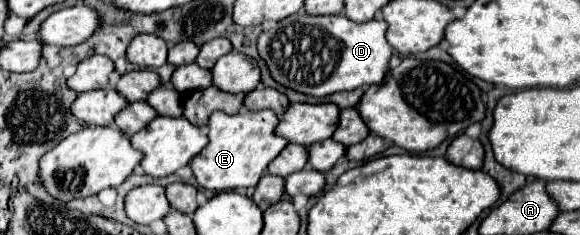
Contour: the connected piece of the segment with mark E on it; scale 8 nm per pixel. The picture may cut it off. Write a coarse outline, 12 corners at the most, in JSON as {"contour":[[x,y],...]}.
{"contour":[[271,110],[213,112],[191,160],[207,190],[249,188],[289,144]]}

